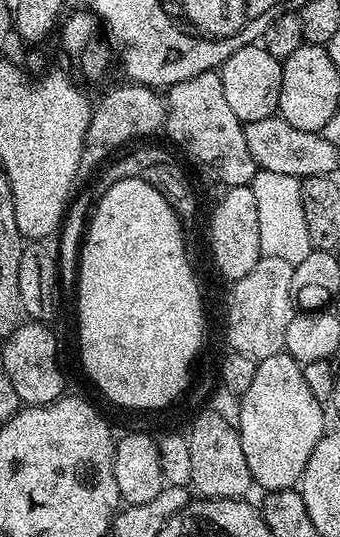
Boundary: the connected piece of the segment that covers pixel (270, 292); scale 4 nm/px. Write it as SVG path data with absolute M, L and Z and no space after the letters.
M260 256L257 267L253 267L253 271L249 271L249 275L237 279L230 286L231 294L227 297L227 341L234 352L246 357L254 357L256 362L284 352L286 328L293 316L291 284L294 270L295 266L289 264L285 259Z

